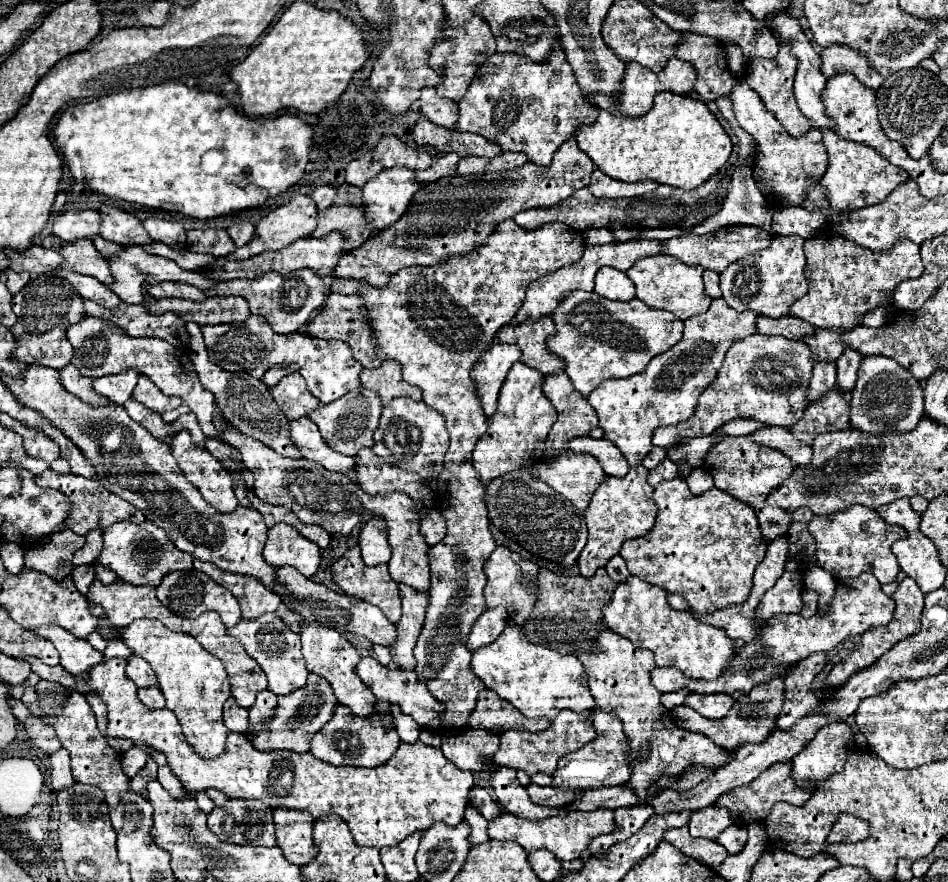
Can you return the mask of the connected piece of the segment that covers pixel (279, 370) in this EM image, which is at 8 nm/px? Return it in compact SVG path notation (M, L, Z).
M295 364L289 366L272 366L266 374L264 374L264 384L268 384L268 386L274 386L278 380L282 380L286 374L290 374L293 372L299 371L299 367Z

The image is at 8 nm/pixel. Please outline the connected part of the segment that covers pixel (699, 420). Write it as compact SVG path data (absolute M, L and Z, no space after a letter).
M752 334L732 344L726 352L724 364L716 374L716 380L700 394L698 406L692 418L674 426L660 426L654 432L652 444L660 448L678 446L686 438L710 436L718 426L748 416L766 426L790 428L806 410L808 382L812 374L812 352L804 342L784 336Z

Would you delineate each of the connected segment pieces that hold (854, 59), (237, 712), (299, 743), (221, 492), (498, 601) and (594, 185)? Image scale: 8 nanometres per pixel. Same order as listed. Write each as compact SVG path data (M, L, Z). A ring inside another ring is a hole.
M832 44L832 46L822 50L820 58L822 58L822 70L820 72L826 76L826 80L830 80L836 74L850 72L864 86L868 86L872 90L880 88L880 84L884 82L884 78L878 76L878 72L874 72L874 68L868 64L868 60L860 52L856 52L848 46Z
M228 698L224 704L224 724L228 730L234 732L248 732L248 710L238 706L234 698Z
M310 674L308 684L302 690L296 690L278 698L276 712L270 724L264 724L264 728L256 728L256 740L250 740L250 742L254 744L256 750L262 750L262 752L290 750L290 752L304 754L308 752L310 740L312 740L312 736L306 736L306 734L316 734L332 718L334 706L336 706L336 698L334 698L332 686L320 676ZM274 734L286 734L286 736L274 736Z
M178 432L174 436L174 440L170 442L170 452L176 458L176 462L180 464L184 476L188 478L188 482L192 482L200 490L200 494L204 496L204 500L210 506L214 506L218 512L232 512L232 510L236 510L238 500L234 496L234 490L232 490L232 476L222 468L222 464L208 450L204 450L202 446L192 442L190 432Z
M496 548L492 552L492 556L486 560L484 572L488 578L488 584L484 588L486 608L504 606L508 610L508 616L518 626L524 626L530 616L530 610L534 608L536 598L538 598L538 564L520 558L518 554L510 552L508 548Z
M596 170L590 178L590 186L588 190L596 196L596 198L636 198L636 196L644 196L646 192L656 190L658 184L654 184L652 180L644 180L644 182L636 182L636 184L626 184L620 180L612 180L610 176L606 176L604 172Z

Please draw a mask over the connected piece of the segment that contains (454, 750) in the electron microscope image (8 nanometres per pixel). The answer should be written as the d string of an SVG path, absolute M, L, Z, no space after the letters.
M462 728L451 730L442 736L442 752L456 767L471 772L488 772L492 766L486 766L484 760L492 762L492 754L496 754L498 748L498 734L492 734L488 730L474 730L474 728Z

